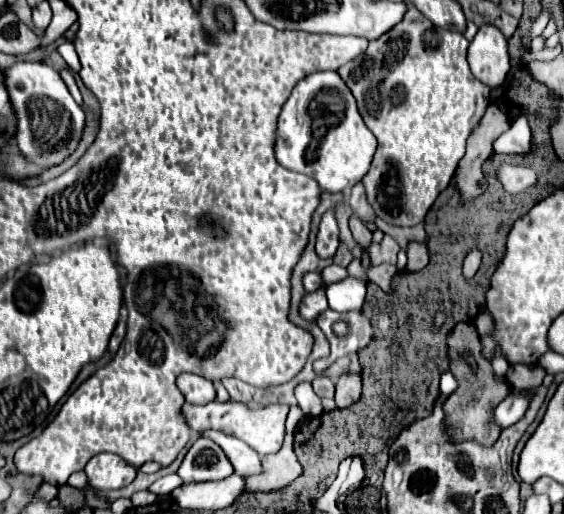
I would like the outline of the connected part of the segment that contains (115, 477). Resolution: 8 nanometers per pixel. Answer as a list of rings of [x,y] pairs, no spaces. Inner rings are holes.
[[[98,453],[86,465],[88,485],[100,491],[114,491],[134,481],[134,467],[114,453]]]

